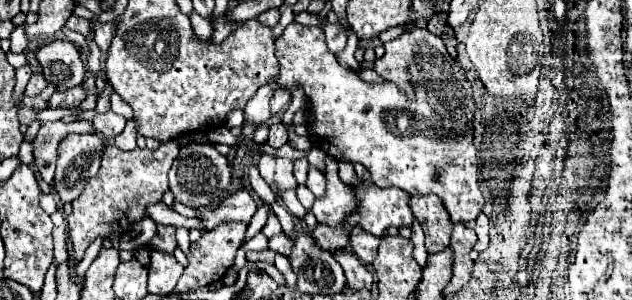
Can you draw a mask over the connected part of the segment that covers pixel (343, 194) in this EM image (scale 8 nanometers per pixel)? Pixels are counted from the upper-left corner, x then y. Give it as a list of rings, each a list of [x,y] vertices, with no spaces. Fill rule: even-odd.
[[[327,156],[325,178],[327,194],[323,200],[315,200],[311,210],[315,218],[329,228],[343,228],[347,216],[351,216],[351,212],[355,212],[357,208],[357,192],[351,184],[341,182],[341,178],[337,176],[337,160],[333,160],[331,156]]]

